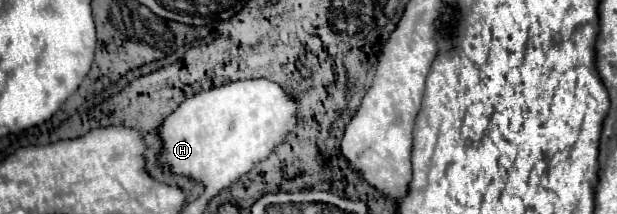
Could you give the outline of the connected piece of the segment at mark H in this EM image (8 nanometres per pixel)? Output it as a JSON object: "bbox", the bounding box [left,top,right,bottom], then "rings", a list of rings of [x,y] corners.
{"bbox":[158,80,296,198],"rings":[[[242,80],[230,82],[220,88],[212,88],[186,98],[162,124],[158,130],[162,150],[158,156],[162,172],[186,176],[202,184],[208,198],[216,196],[222,188],[230,186],[242,174],[246,174],[254,164],[264,160],[274,146],[278,146],[290,130],[296,126],[296,102],[288,98],[280,84],[270,80]]]}

